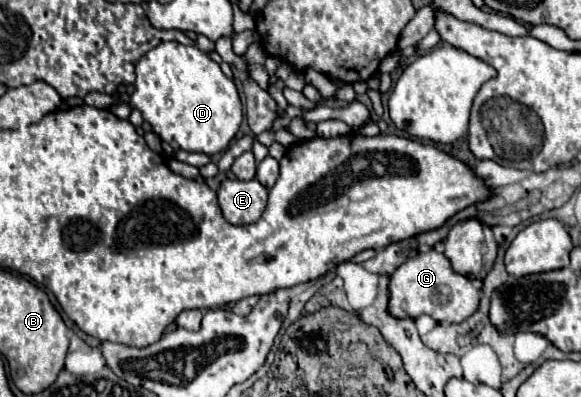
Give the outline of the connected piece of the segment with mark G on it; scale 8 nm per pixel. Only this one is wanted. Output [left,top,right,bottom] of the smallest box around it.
[388,248,480,322]

